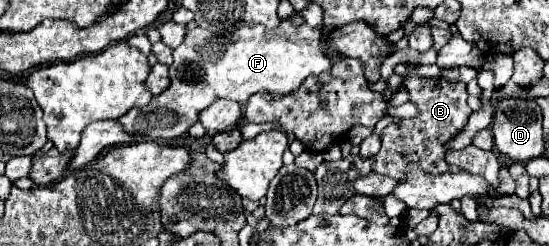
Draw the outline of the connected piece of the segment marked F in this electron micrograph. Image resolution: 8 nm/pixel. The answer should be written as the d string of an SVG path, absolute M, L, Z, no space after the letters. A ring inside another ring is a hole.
M283 20L279 28L265 30L263 26L245 26L239 28L233 34L213 34L205 28L191 28L185 36L185 42L173 50L173 64L169 68L171 72L171 86L161 92L159 96L153 96L151 102L143 108L133 108L119 124L123 130L135 136L147 136L157 140L175 140L189 132L189 128L197 122L197 116L201 110L211 106L219 98L235 100L239 104L245 104L255 92L271 92L271 94L291 94L297 90L309 76L321 74L329 70L331 58L325 54L325 34L319 28L311 28L307 24L293 26L289 20Z

